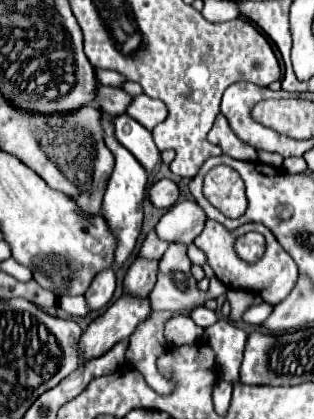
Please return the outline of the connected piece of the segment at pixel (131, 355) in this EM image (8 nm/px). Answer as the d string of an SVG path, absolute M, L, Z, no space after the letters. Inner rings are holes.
M179 310L179 314L167 314L167 312L151 312L149 318L145 318L137 330L129 338L127 348L127 362L143 374L147 384L155 388L159 394L171 392L171 382L165 380L157 370L157 358L165 352L165 338L163 338L163 322L173 316L187 316L189 310Z

